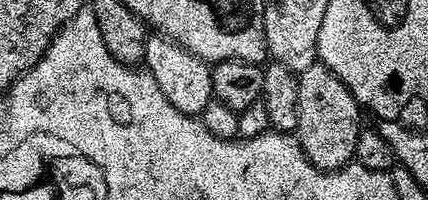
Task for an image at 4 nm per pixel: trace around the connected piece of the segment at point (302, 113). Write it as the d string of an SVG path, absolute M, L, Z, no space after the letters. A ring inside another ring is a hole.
M318 61L311 69L297 75L299 85L299 125L295 132L297 144L303 149L307 161L324 171L339 171L347 164L354 162L355 141L359 141L359 133L363 126L363 109L355 101L355 97Z

